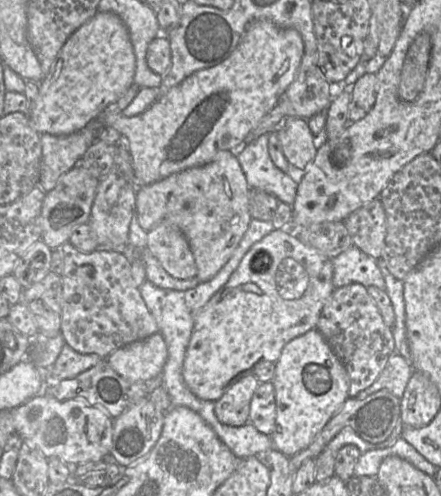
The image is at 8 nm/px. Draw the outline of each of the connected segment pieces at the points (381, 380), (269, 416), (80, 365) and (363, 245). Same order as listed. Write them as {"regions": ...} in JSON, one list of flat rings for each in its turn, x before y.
{"regions":[[[396,352,392,353,374,383,358,393,355,398,362,400,378,391,386,390,401,399,413,371,411,362]],[[272,382,260,383,255,390,249,412,249,422,261,433,270,436,275,428,276,399]],[[64,343,52,367,44,371,44,386,64,379,75,378,80,373,96,365,102,358,96,354,80,354]],[[380,197,353,211,342,222,352,239,353,246,375,260,382,259,387,227]]]}

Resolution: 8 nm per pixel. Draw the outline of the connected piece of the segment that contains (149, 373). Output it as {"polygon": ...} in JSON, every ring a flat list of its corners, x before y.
{"polygon":[[155,333,114,350,106,361,124,379,145,382,162,375,167,357,164,338]]}

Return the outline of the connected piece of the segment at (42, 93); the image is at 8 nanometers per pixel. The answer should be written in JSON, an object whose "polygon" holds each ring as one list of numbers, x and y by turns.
{"polygon":[[98,11,92,18,70,35,48,74,39,83,39,94,34,109,28,114,34,129,42,134,69,135,85,127,110,103,121,98,134,84,136,59,129,32,120,19,112,12]]}

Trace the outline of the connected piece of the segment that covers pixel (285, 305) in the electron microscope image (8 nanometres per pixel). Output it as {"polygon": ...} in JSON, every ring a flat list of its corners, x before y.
{"polygon":[[273,229,249,249,228,282,198,313,182,369,188,389,201,400,215,402,238,380,253,375,259,364,276,363,288,342,316,329,321,311,335,290,332,278,332,259,303,244,290,230]]}

